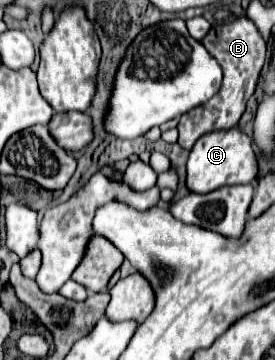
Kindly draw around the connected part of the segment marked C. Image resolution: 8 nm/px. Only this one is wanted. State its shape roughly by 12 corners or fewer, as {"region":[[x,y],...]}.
{"region":[[238,128],[202,136],[186,164],[190,192],[250,184],[258,170]]}

